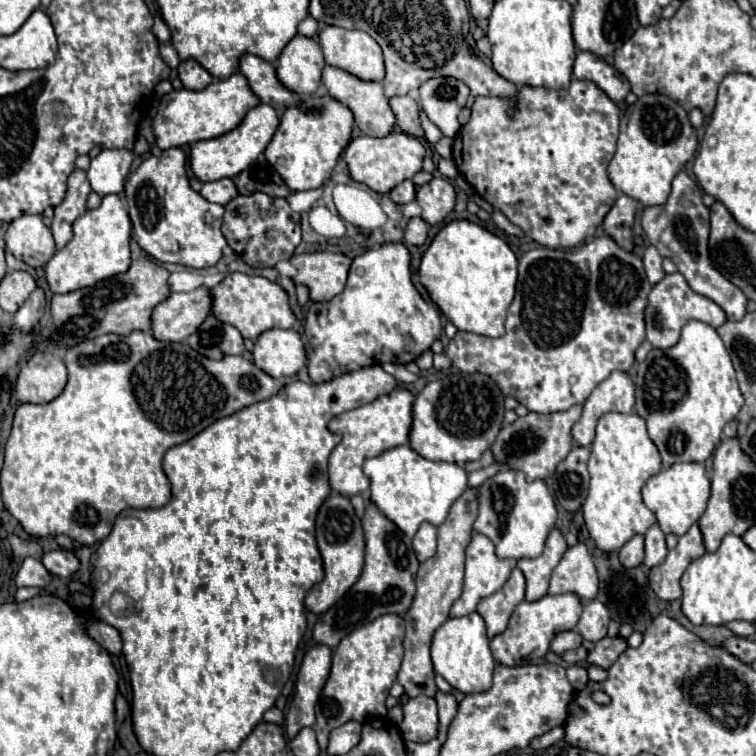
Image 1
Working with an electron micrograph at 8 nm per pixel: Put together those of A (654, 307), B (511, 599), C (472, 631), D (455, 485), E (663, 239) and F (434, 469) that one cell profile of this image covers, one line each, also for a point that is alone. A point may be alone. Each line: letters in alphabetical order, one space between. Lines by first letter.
A
B
C
D F
E

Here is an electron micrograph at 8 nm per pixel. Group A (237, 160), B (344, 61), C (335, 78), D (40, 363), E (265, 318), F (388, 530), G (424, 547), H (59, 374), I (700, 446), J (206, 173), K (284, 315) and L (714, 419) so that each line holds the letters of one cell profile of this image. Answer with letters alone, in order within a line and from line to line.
A J
B
C
D H
E K
F
G
I L

